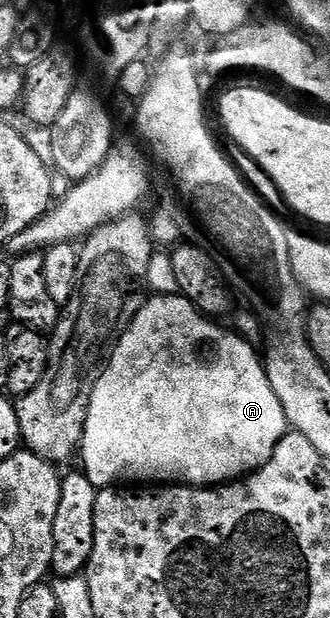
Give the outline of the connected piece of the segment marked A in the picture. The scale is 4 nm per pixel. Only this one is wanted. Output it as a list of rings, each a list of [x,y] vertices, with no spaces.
[[[159,294],[157,296],[150,296],[150,299],[139,308],[134,314],[134,319],[129,319],[128,325],[121,331],[120,337],[102,371],[101,376],[98,378],[96,388],[92,392],[92,400],[90,401],[90,407],[88,408],[88,416],[86,417],[86,427],[82,433],[82,445],[80,447],[80,459],[82,458],[81,469],[88,476],[90,483],[96,488],[114,488],[119,484],[185,484],[187,486],[221,486],[227,482],[233,482],[235,480],[241,480],[248,474],[254,473],[264,464],[268,464],[268,460],[272,460],[272,452],[276,448],[278,441],[284,437],[288,432],[288,423],[284,416],[284,408],[280,404],[280,400],[276,400],[276,392],[272,392],[272,384],[268,380],[266,375],[266,368],[263,359],[260,357],[259,351],[253,346],[249,346],[245,340],[242,339],[242,335],[235,332],[233,329],[218,326],[219,324],[215,319],[202,314],[192,305],[188,299],[183,298],[181,294]]]

